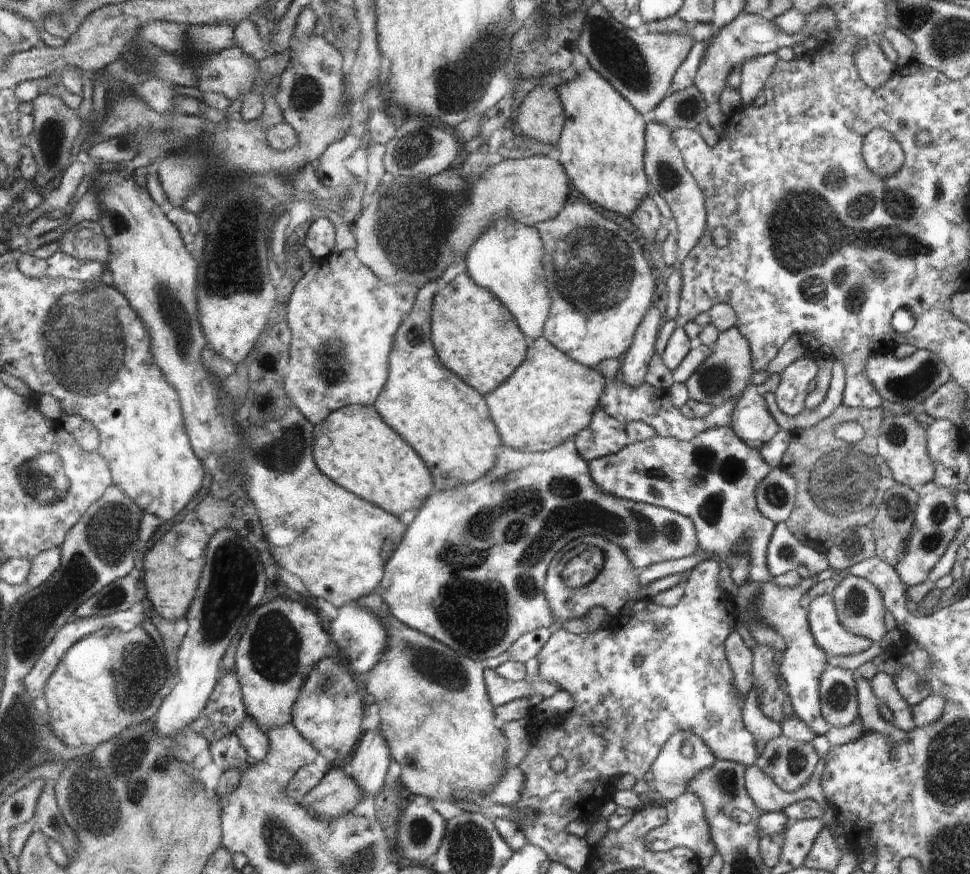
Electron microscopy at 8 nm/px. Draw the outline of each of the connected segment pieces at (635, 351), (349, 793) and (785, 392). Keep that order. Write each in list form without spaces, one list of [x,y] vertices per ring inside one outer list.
[[[652,305],[636,329],[630,348],[622,356],[619,377],[630,387],[639,387],[645,383],[645,374],[654,356],[654,343],[658,338],[660,320],[660,311]]]
[[[333,766],[298,802],[311,814],[339,817],[353,812],[364,800],[359,784],[342,768]]]
[[[808,356],[800,357],[782,371],[780,384],[774,394],[778,408],[784,414],[796,416],[805,409],[808,384],[817,378],[818,371],[818,364]]]

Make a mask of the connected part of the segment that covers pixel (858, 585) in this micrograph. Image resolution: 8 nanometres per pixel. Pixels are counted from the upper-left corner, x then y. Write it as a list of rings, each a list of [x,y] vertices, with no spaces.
[[[852,573],[838,584],[832,592],[838,620],[840,624],[853,635],[869,638],[874,642],[881,642],[888,632],[886,630],[886,609],[880,591],[868,580],[854,576]]]

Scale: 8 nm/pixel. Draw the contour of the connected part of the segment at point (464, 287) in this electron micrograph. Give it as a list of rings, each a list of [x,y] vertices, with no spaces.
[[[467,272],[455,276],[434,298],[433,314],[431,316],[431,339],[441,363],[460,377],[468,386],[475,388],[483,397],[498,388],[527,358],[529,339],[519,329],[514,315],[490,292],[479,287]]]

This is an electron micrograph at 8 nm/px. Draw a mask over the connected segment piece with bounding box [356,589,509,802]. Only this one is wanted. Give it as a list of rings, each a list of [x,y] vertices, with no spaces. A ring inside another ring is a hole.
[[[379,589],[356,604],[372,609],[388,628],[387,650],[380,664],[370,671],[364,687],[379,706],[379,728],[388,741],[392,760],[401,766],[403,786],[416,795],[444,802],[474,802],[488,794],[505,775],[509,750],[488,696],[483,675],[486,666],[402,624],[384,606]]]

